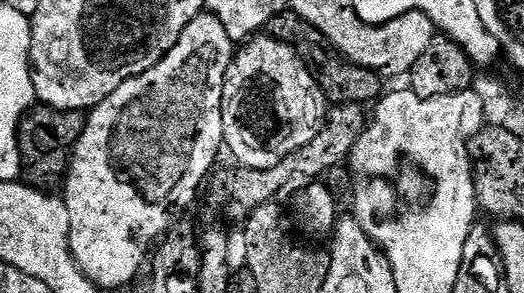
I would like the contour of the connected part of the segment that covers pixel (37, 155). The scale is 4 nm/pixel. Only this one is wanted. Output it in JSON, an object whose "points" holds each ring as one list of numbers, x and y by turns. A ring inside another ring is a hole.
{"points":[[44,105,34,106,28,111,17,131,24,182,46,193,56,192,64,184,69,174,69,161,85,128,86,118,84,111,60,111]]}

